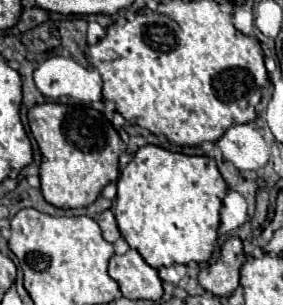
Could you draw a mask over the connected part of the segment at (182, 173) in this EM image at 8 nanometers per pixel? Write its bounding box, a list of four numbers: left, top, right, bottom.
[116,146,226,266]

